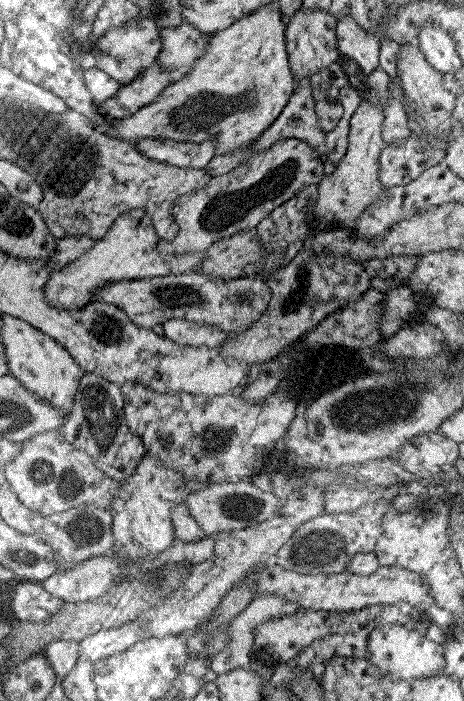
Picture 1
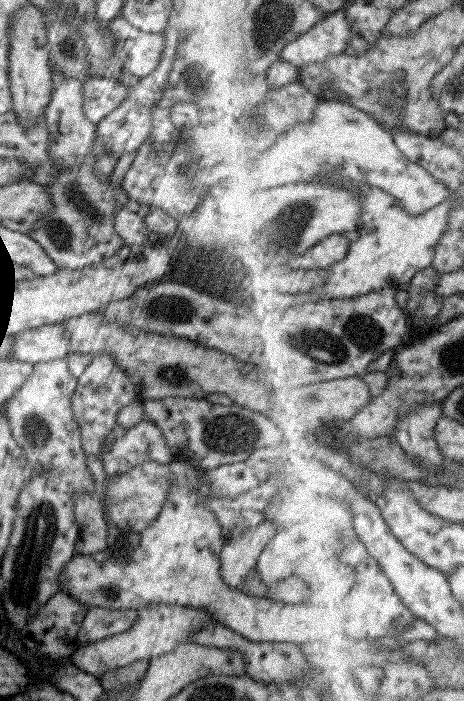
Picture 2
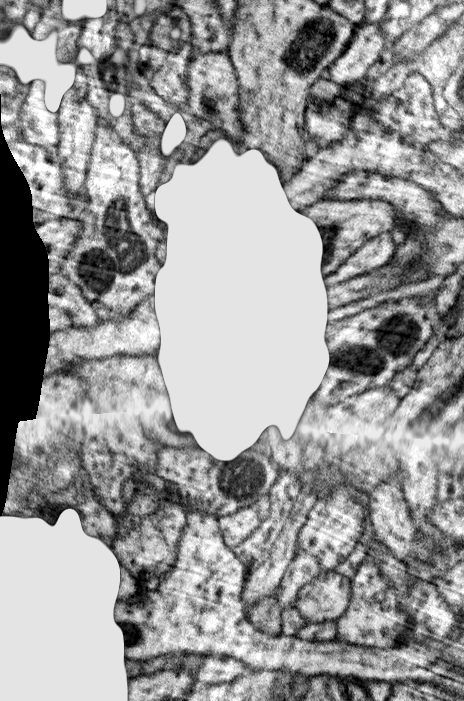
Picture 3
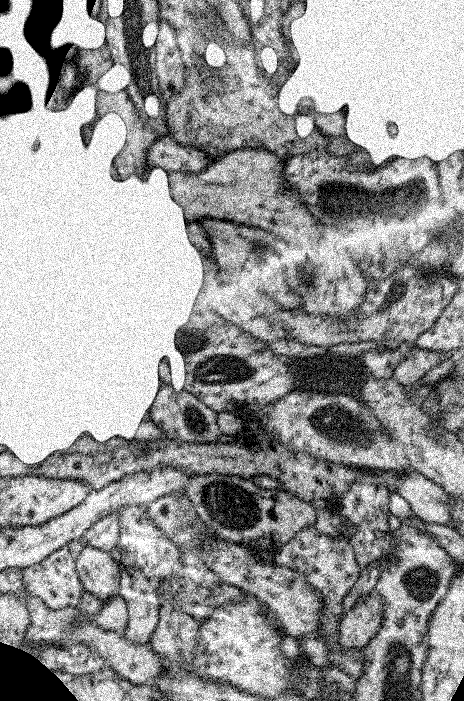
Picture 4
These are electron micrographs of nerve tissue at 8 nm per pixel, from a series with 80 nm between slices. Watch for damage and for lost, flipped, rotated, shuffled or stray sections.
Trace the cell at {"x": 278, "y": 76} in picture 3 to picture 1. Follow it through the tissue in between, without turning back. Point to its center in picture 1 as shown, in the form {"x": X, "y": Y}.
{"x": 239, "y": 88}

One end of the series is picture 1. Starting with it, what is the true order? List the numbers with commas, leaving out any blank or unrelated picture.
1, 4, 2, 3

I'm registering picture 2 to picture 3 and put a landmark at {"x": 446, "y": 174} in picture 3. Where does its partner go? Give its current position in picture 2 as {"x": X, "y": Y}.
{"x": 415, "y": 176}

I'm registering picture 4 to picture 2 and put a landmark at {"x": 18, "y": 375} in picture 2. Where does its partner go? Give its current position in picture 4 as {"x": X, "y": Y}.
{"x": 449, "y": 538}

